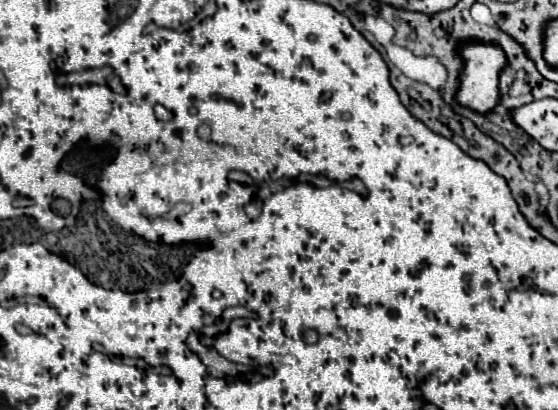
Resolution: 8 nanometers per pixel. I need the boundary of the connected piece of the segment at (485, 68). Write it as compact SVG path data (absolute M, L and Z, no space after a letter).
M466 41L460 44L458 50L460 58L462 58L462 68L458 74L458 92L456 92L456 102L460 106L466 106L482 116L494 112L494 108L500 104L500 88L498 88L498 80L500 80L500 72L506 68L508 58L506 52L494 44L494 42L477 42Z

